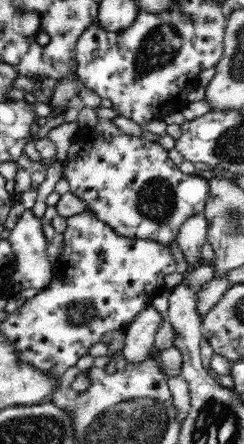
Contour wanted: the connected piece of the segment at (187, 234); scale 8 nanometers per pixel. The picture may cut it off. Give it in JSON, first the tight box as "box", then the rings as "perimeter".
{"box":[176,214,207,269],"perimeter":[[[204,214],[194,215],[180,227],[176,242],[186,256],[190,269],[200,267],[202,247],[207,242],[207,220]]]}

